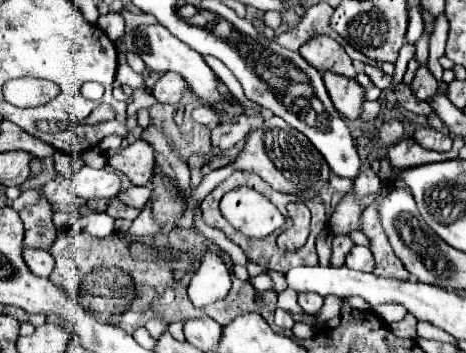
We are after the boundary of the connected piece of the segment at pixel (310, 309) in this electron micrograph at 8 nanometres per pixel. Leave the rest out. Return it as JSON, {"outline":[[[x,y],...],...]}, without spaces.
{"outline":[[[301,293],[299,295],[299,305],[301,305],[301,309],[305,311],[305,313],[309,313],[309,315],[315,315],[315,313],[319,313],[321,311],[321,307],[323,307],[323,297],[321,295],[315,295],[315,293]]]}

